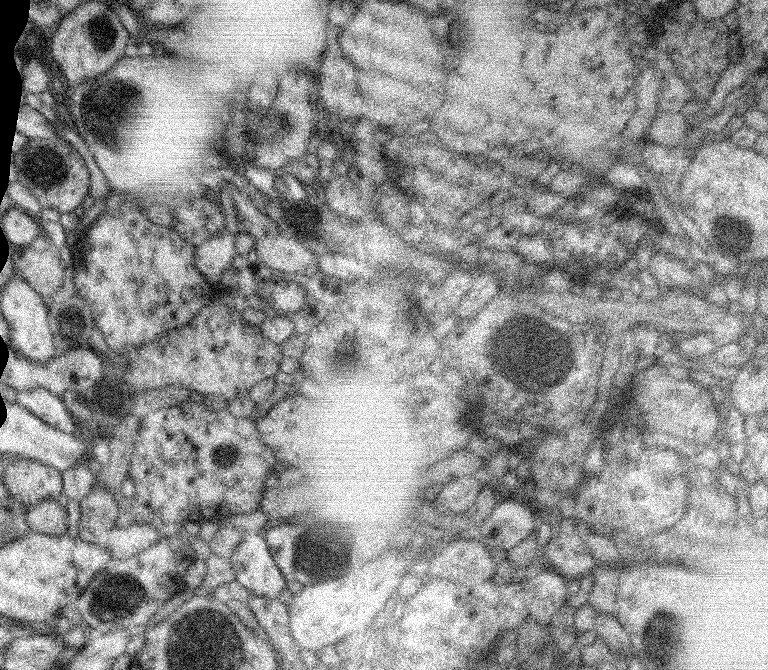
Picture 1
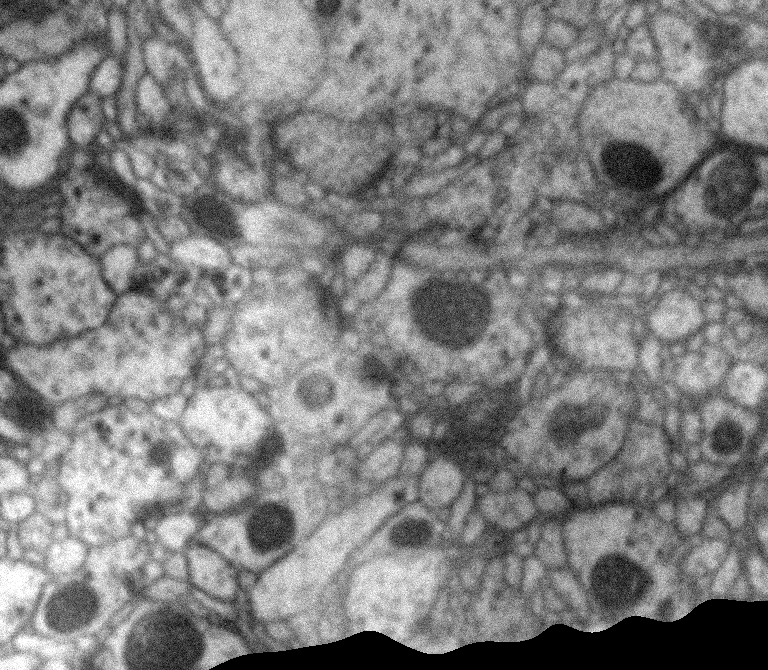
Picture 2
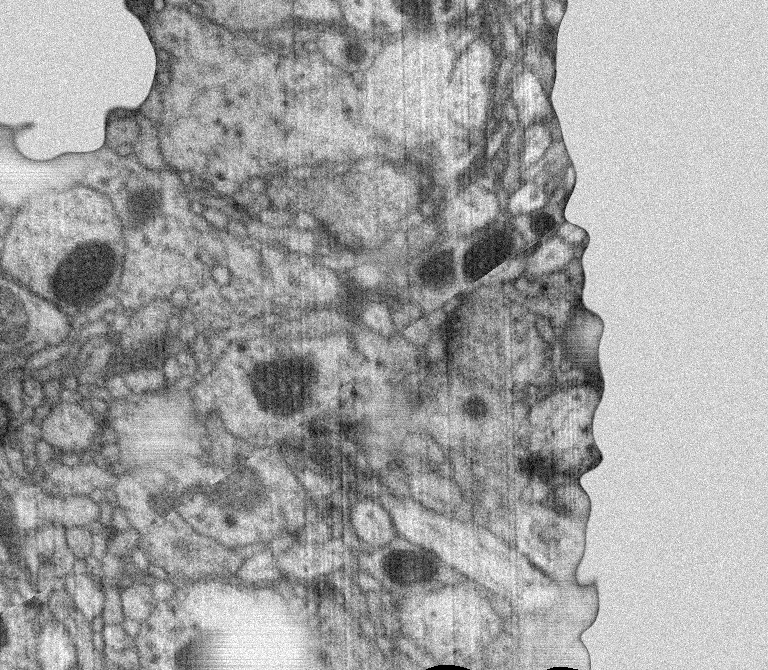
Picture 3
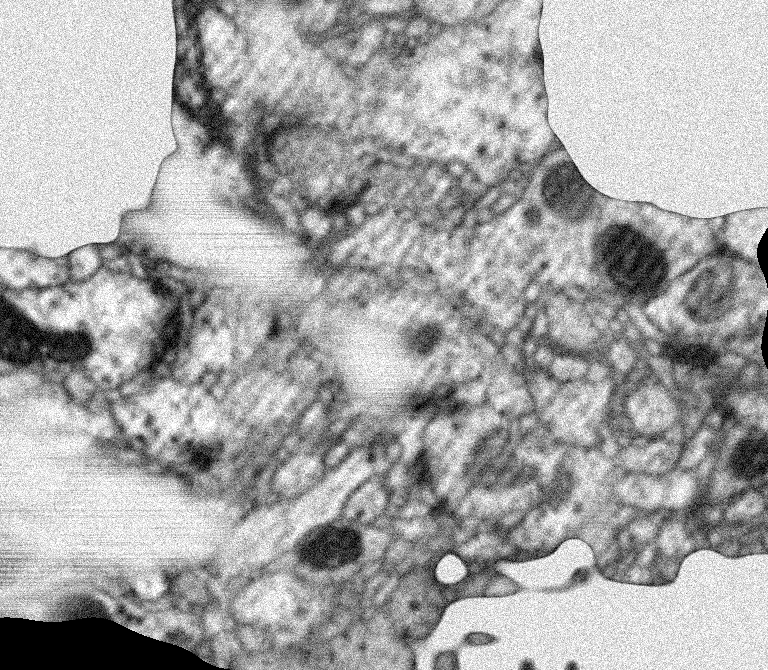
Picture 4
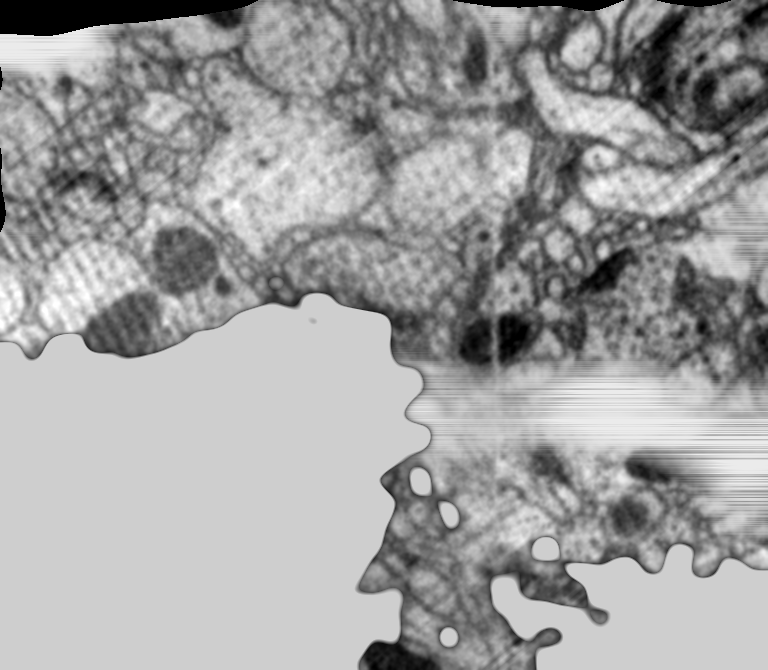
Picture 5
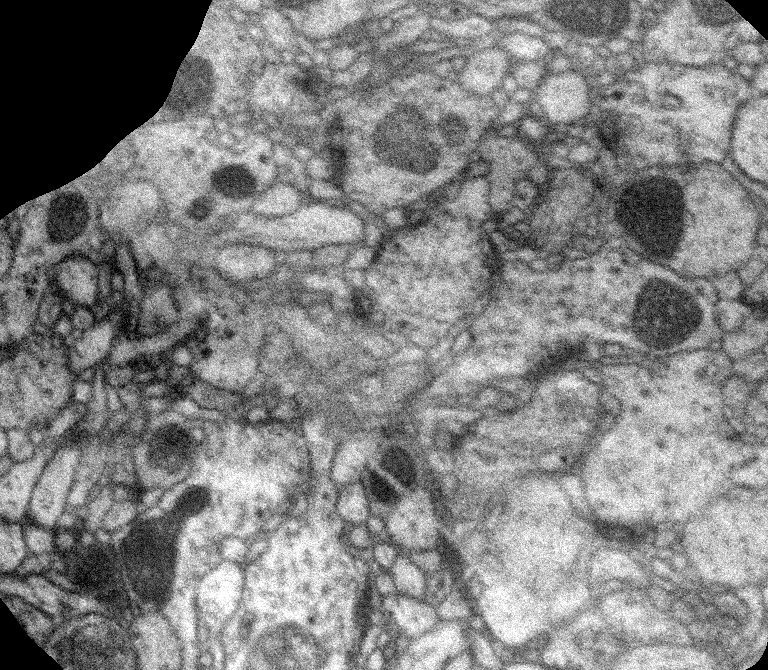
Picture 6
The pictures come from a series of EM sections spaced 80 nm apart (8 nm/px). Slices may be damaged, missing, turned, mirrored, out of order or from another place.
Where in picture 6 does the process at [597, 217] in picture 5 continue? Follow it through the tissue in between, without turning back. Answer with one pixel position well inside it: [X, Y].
[413, 618]

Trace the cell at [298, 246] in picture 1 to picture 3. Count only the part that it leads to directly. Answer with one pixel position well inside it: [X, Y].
[552, 257]

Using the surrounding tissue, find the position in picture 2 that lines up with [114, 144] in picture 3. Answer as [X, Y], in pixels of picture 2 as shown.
[580, 47]

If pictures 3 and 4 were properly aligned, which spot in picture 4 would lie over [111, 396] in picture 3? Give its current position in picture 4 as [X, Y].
[609, 378]

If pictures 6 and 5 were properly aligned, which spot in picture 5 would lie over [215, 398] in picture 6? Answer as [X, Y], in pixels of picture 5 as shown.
[558, 523]

